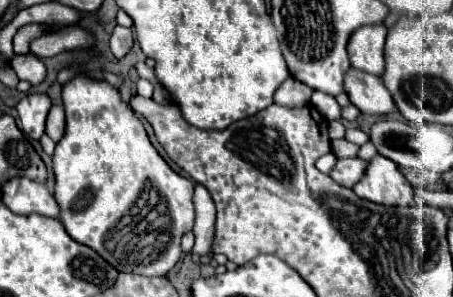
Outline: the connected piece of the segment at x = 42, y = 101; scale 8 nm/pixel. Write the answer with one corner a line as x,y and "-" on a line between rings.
30,94
22,98
16,106
20,114
20,130
32,140
40,140
40,136
44,134
44,124
50,106
52,102
46,94

